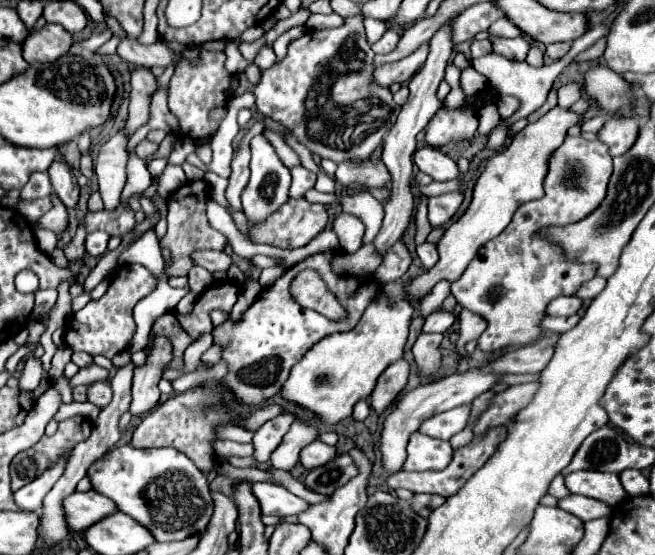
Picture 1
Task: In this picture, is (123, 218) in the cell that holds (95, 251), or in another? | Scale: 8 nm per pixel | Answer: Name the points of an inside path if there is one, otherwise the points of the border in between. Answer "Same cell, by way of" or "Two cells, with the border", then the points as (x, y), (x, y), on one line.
Two cells, with the border (86, 235), (90, 233), (95, 233), (97, 230), (102, 230), (104, 233), (107, 233), (111, 237)

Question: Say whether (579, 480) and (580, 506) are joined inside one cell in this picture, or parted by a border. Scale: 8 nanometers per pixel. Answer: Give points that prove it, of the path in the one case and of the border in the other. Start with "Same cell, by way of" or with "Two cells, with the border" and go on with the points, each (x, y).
Two cells, with the border (570, 494), (591, 497), (592, 499), (597, 499), (598, 501), (608, 503), (608, 505), (611, 505), (613, 508)

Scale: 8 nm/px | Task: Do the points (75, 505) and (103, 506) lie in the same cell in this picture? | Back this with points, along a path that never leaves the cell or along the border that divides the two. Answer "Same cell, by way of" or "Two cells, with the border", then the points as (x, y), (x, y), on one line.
Same cell, by way of (89, 503)

